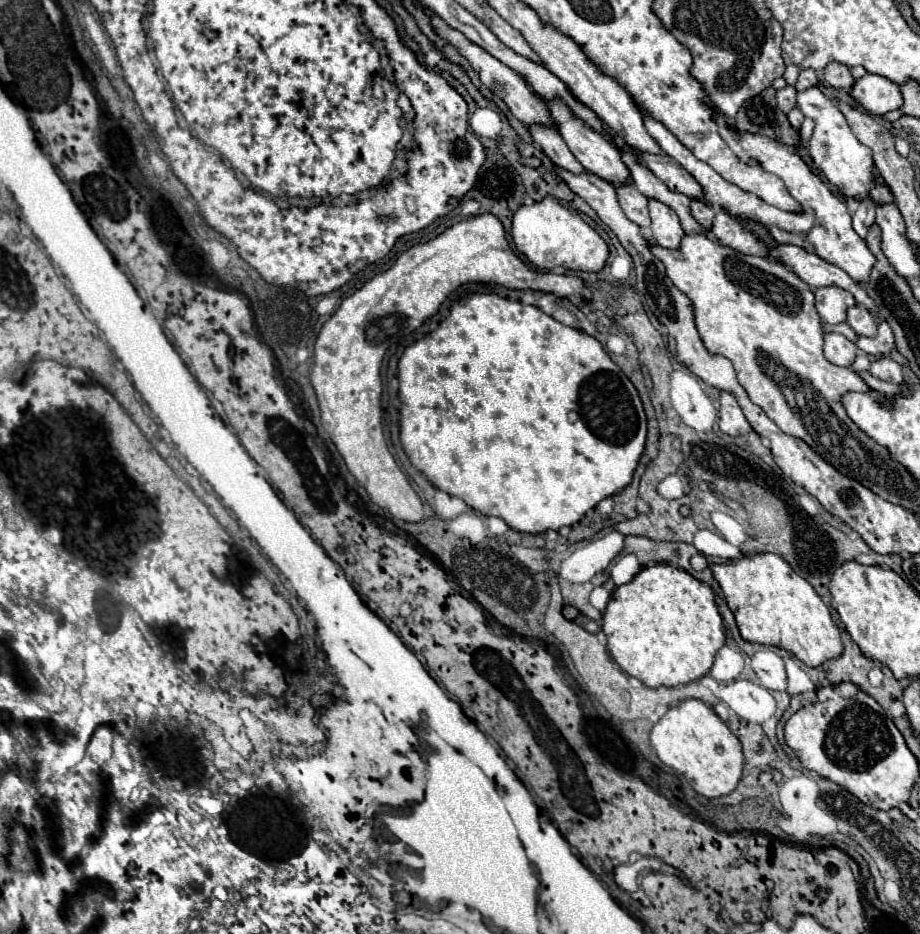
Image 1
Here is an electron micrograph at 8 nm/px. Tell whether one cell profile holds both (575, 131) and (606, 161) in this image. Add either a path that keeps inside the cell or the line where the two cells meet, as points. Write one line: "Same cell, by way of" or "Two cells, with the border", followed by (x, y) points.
Same cell, by way of (592, 150), (598, 159)

